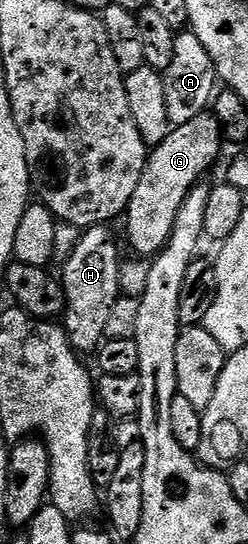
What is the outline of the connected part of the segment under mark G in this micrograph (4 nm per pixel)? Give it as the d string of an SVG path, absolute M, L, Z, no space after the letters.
M206 111L193 118L193 122L185 122L185 126L172 127L169 138L150 149L141 182L137 182L137 190L133 190L133 198L125 213L125 221L131 227L127 240L139 255L136 257L154 258L162 252L164 244L171 237L181 204L187 200L196 184L206 177L203 175L214 166L223 144L225 137L219 119Z

